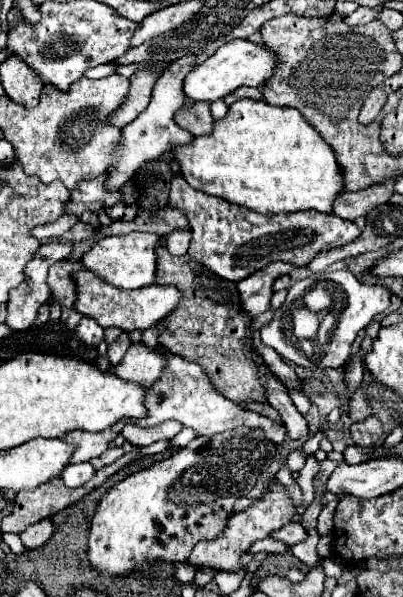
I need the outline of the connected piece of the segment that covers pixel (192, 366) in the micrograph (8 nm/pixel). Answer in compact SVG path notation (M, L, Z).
M167 353L167 357L169 357L167 367L163 369L161 377L155 381L155 385L149 389L145 397L145 407L149 409L149 415L145 419L139 419L137 425L155 427L167 419L175 419L185 427L195 429L197 435L205 435L205 437L223 433L227 429L251 427L251 429L261 429L267 435L267 439L273 443L281 443L283 439L287 439L287 429L283 423L273 421L257 411L243 409L233 401L229 401L225 395L217 393L217 389L213 389L213 381L209 381L209 375L201 369L201 365L193 361L185 361L183 357L177 357L173 353Z

